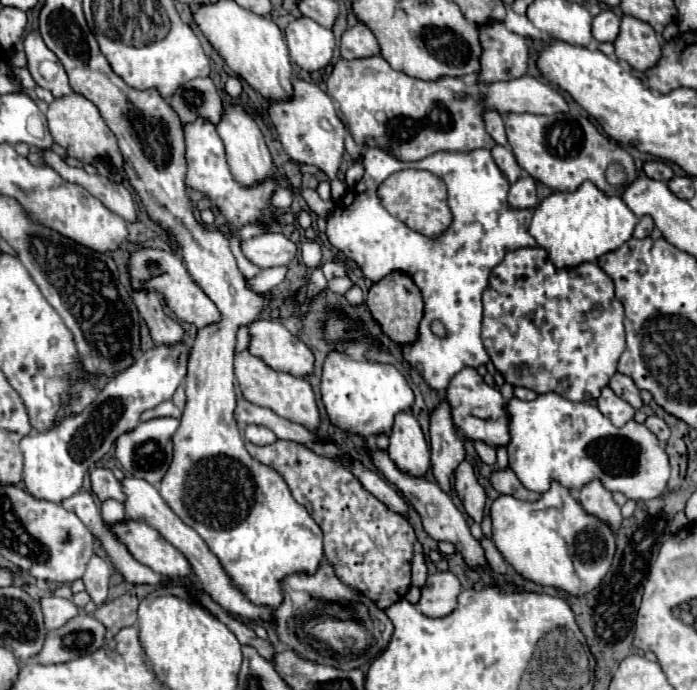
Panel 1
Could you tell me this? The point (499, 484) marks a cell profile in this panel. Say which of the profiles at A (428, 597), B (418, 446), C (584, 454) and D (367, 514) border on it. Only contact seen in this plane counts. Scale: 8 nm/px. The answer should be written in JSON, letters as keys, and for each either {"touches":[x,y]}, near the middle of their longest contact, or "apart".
{"A":"apart","B":"apart","C":{"touches":[521,481]},"D":"apart"}

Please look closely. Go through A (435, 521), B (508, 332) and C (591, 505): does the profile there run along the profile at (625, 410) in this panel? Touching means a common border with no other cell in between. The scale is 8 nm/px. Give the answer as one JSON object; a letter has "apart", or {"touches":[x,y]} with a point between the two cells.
{"A":"apart","B":{"touches":[600,392]},"C":"apart"}

